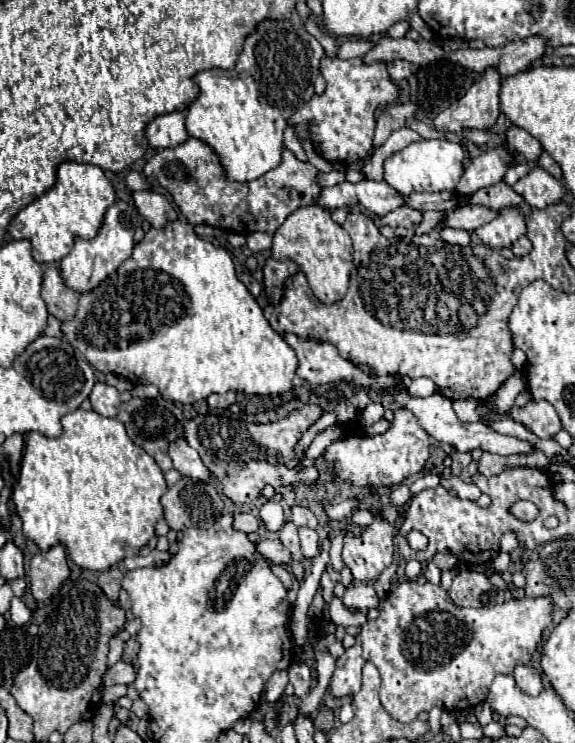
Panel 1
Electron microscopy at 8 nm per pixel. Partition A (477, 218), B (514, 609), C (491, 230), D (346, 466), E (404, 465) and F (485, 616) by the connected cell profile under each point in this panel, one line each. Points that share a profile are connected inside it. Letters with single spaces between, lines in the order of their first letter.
A
B F
C
D E

